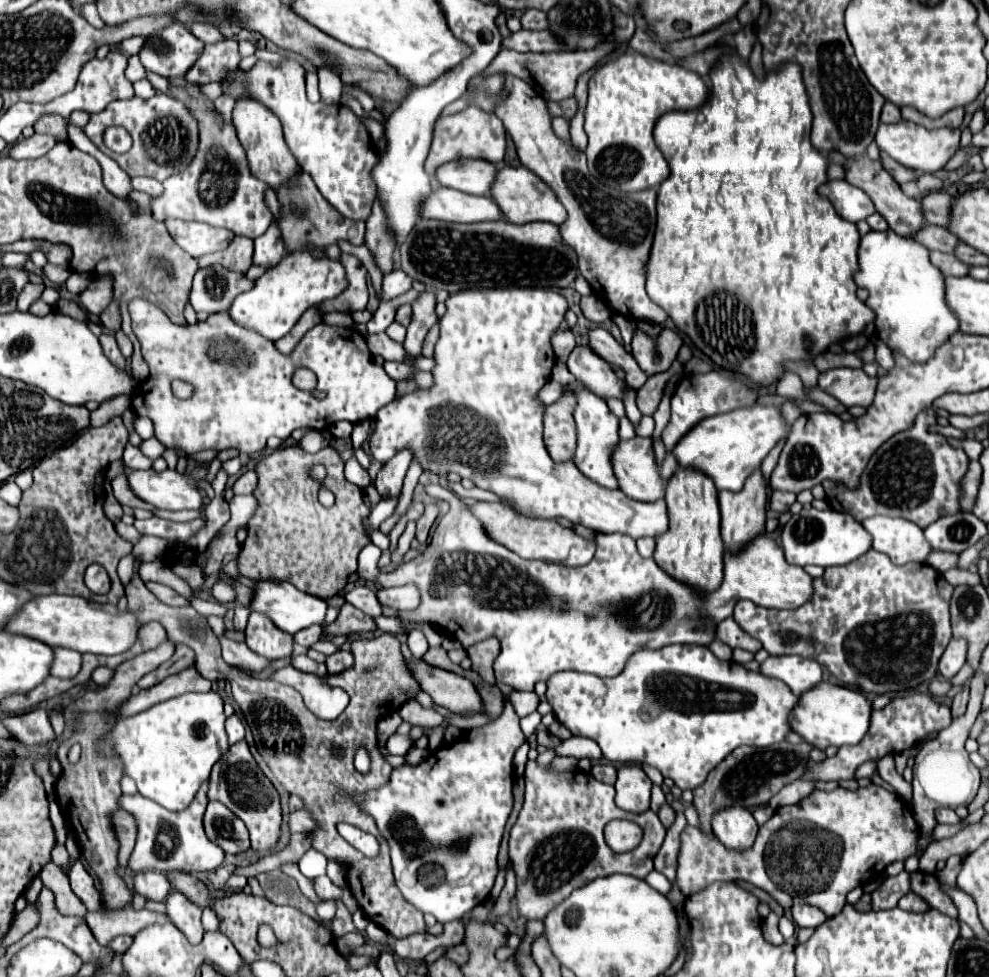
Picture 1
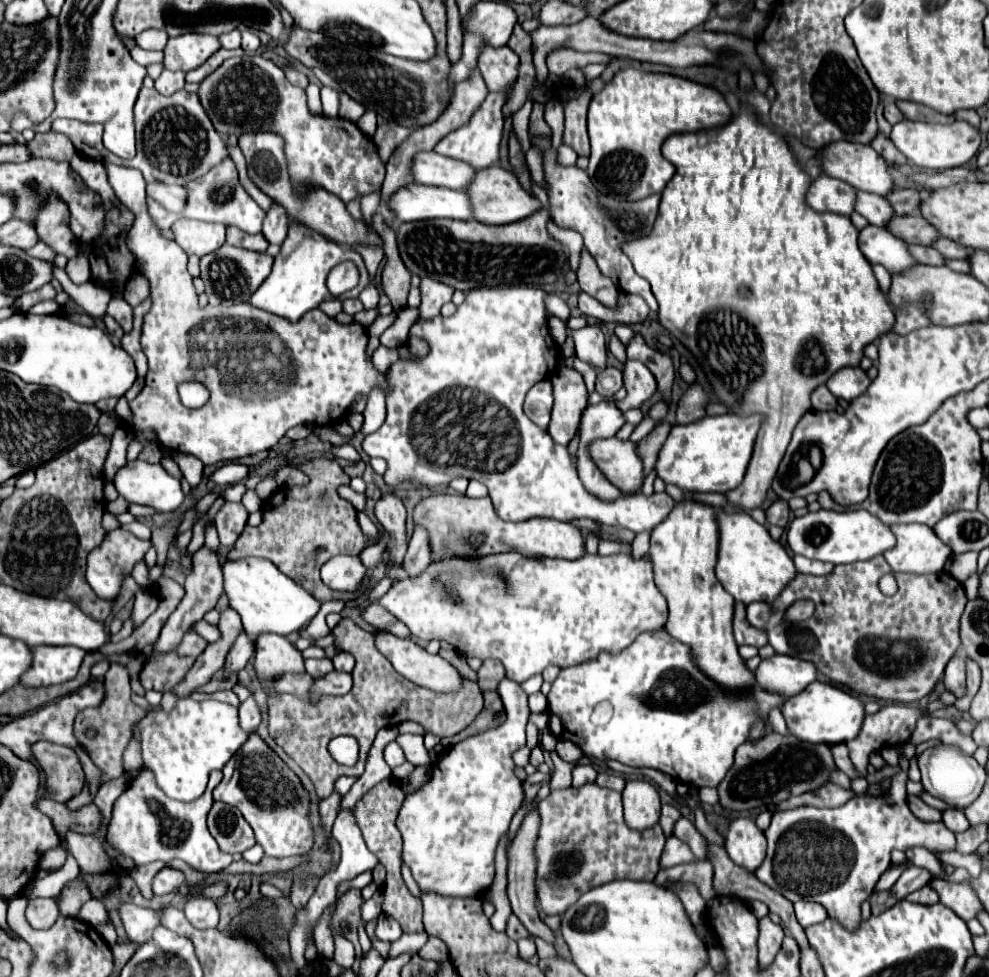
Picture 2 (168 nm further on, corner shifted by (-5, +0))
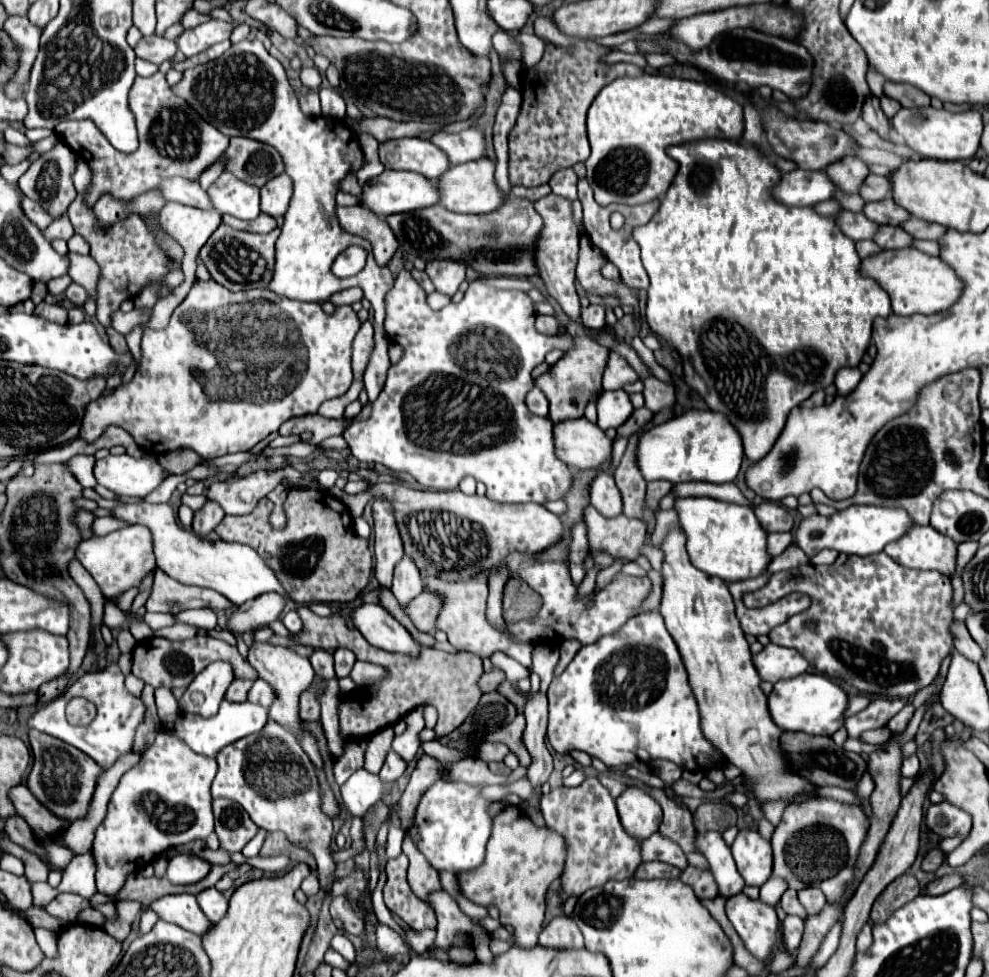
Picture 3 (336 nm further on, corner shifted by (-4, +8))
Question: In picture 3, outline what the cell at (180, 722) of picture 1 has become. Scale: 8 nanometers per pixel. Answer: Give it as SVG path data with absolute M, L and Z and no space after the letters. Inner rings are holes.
M223 701L217 715L215 717L199 717L195 713L179 713L179 717L175 719L173 727L163 727L163 731L167 731L173 737L181 737L181 741L187 743L187 747L199 755L205 757L217 757L217 753L235 743L241 737L247 737L251 733L257 733L263 729L263 725L267 723L267 709L261 705L253 705L253 703L231 703L231 701Z

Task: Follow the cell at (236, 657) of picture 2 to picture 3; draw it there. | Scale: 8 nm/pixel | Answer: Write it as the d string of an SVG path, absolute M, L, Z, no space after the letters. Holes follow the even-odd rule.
M213 661L193 679L193 683L179 699L181 711L199 713L203 717L215 715L233 679L235 675L229 661Z

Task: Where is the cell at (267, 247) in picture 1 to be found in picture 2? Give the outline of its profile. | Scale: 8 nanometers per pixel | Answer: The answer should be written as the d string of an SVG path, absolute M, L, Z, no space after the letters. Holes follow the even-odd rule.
M272 203L272 207L266 211L264 217L264 227L262 227L264 237L272 245L280 245L286 239L288 233L288 213L280 203Z

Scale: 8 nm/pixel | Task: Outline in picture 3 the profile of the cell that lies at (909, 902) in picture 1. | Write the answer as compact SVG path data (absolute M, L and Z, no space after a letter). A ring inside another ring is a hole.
M943 875L939 879L933 879L931 883L927 883L927 895L943 895L955 887L959 887L963 883L963 879L959 875Z

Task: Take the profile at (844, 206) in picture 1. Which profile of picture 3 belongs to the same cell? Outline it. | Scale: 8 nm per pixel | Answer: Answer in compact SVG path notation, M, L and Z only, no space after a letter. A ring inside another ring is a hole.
M795 169L791 173L785 173L779 185L775 187L775 197L783 205L791 207L813 207L821 201L833 199L837 187L827 177L825 171L805 171Z

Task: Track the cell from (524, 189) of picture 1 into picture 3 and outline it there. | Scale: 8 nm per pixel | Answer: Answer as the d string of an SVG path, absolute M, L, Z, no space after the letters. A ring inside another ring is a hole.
M489 157L467 161L461 165L453 165L441 177L439 191L441 191L441 205L455 211L455 213L473 213L473 215L491 213L507 201L507 195L495 183L495 163Z

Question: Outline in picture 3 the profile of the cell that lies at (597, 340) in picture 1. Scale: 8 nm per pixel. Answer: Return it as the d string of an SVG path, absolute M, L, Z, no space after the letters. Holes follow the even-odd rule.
M647 375L641 379L643 381L643 397L645 397L645 407L651 409L653 413L661 411L667 405L675 403L675 389L663 381L659 381L653 375Z

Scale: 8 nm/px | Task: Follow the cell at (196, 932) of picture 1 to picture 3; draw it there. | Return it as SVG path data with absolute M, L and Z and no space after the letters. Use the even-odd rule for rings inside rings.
M215 887L203 889L203 891L197 895L197 903L199 903L201 911L205 913L205 917L207 917L211 923L219 921L219 919L227 913L227 899L225 899L223 893L219 893Z

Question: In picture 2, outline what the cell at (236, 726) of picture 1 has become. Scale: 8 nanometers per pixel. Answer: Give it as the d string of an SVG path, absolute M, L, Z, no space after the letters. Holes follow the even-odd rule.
M252 697L246 699L246 701L240 705L238 711L240 711L240 725L244 725L244 729L248 729L248 731L256 731L256 727L258 727L260 721L262 721L262 713L260 713L256 701L254 701Z

